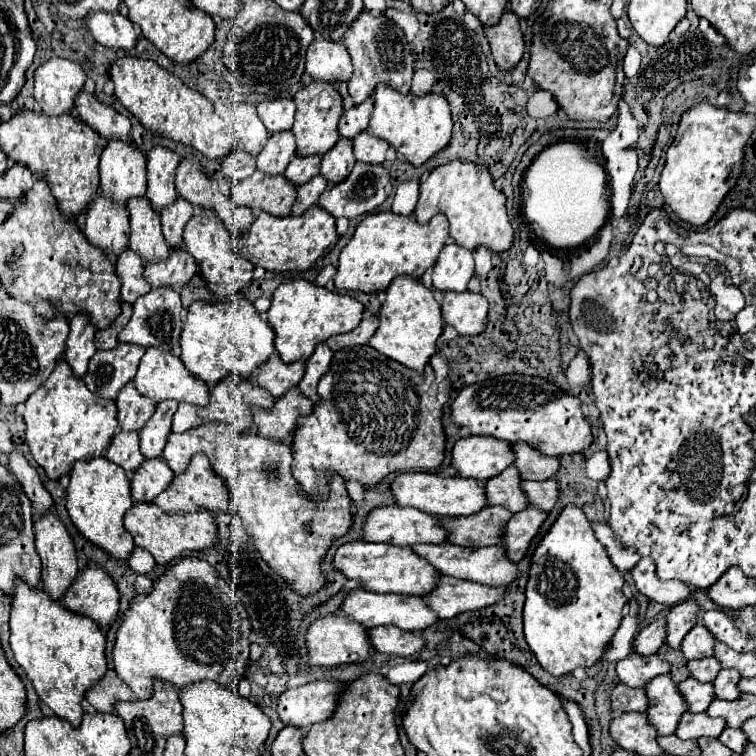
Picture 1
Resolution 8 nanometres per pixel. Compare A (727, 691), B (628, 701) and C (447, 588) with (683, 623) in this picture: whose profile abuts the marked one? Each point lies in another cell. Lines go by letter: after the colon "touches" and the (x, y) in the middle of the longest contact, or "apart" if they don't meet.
A: apart
B: apart
C: apart

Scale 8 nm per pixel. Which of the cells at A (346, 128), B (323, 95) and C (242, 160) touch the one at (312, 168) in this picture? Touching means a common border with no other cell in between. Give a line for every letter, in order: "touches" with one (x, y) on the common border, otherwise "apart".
A: apart
B: touches (306, 156)
C: apart

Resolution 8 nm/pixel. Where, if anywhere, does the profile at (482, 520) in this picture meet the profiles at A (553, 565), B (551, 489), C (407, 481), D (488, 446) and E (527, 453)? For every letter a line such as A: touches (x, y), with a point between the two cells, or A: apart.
A: apart
B: apart
C: touches (463, 515)
D: apart
E: apart

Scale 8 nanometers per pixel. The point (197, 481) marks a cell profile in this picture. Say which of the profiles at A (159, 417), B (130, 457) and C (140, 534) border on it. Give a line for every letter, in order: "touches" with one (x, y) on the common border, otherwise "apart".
A: apart
B: apart
C: touches (181, 514)

